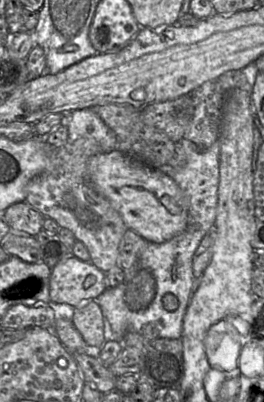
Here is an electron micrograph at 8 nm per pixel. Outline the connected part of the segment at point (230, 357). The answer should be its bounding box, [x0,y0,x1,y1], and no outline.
[205,320,241,371]

